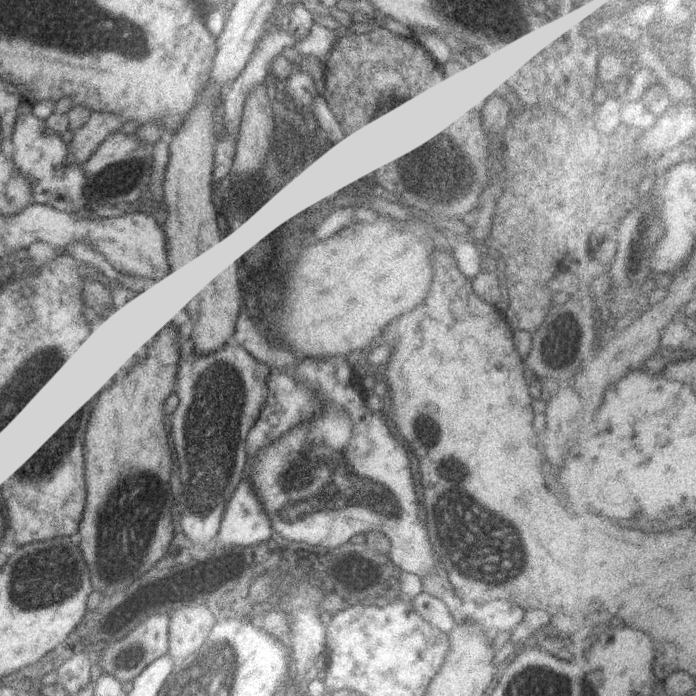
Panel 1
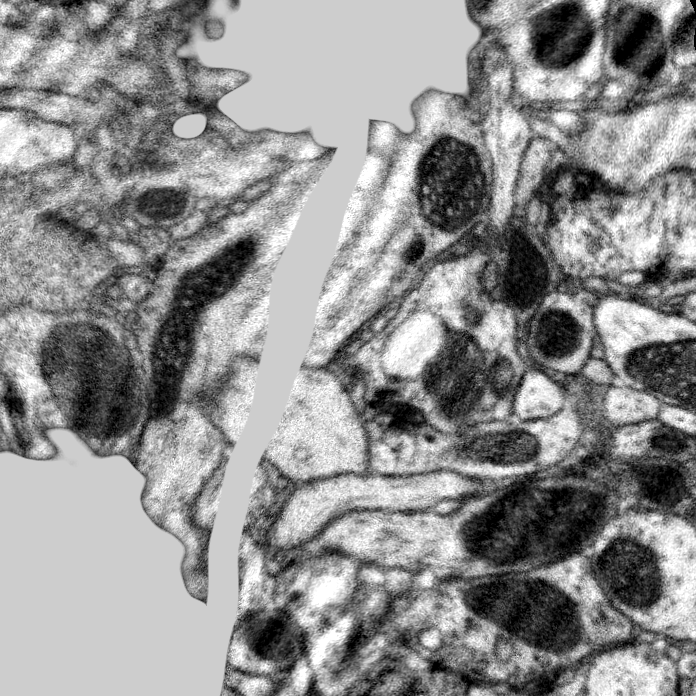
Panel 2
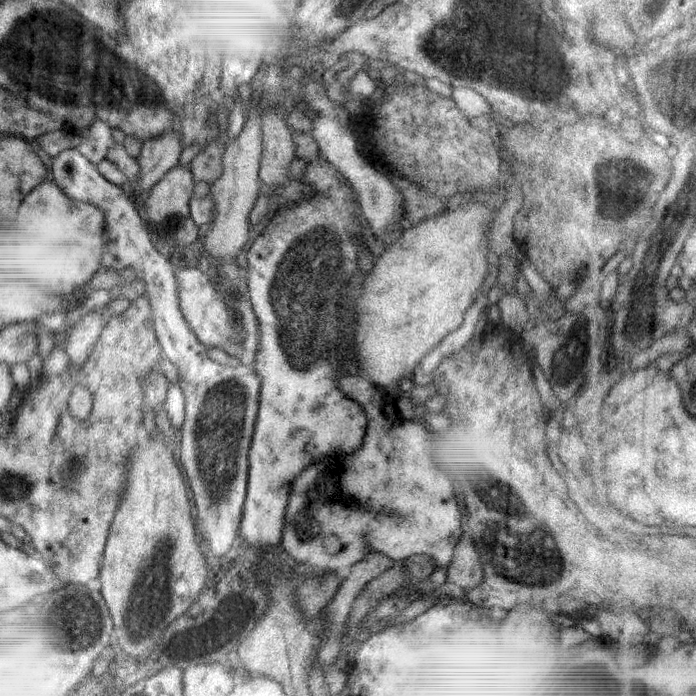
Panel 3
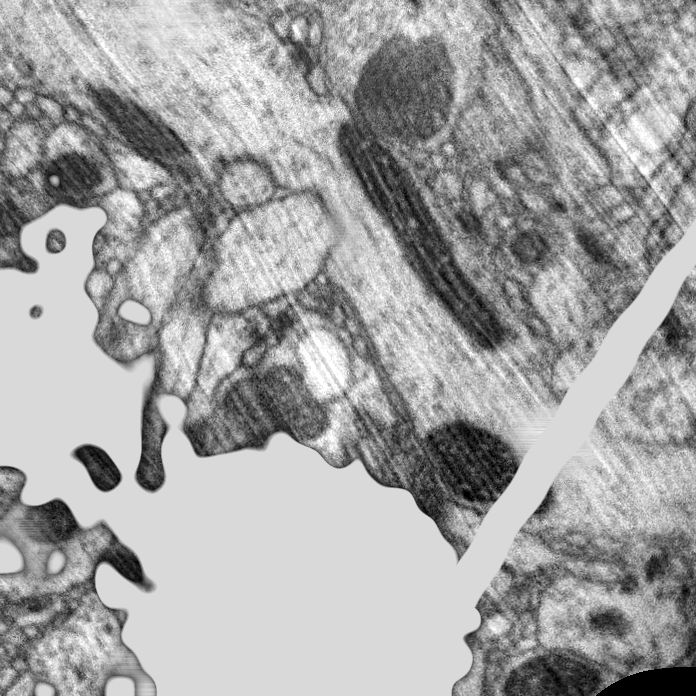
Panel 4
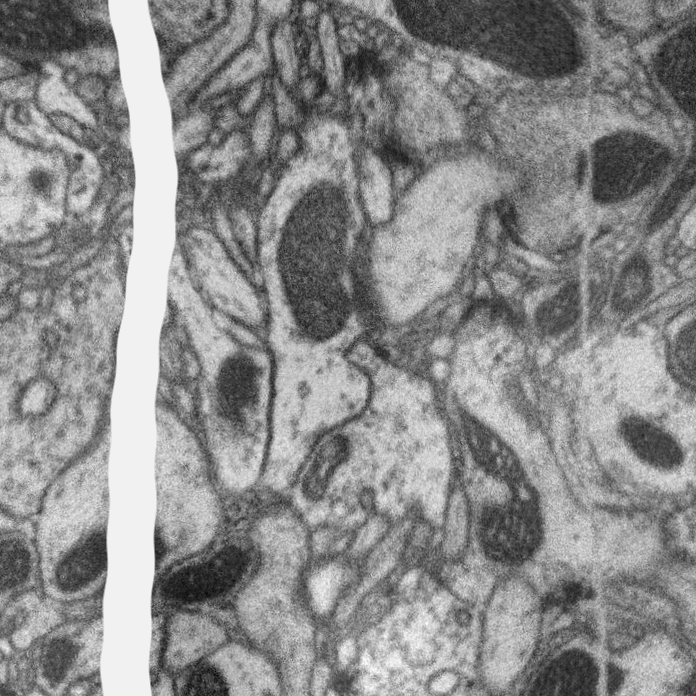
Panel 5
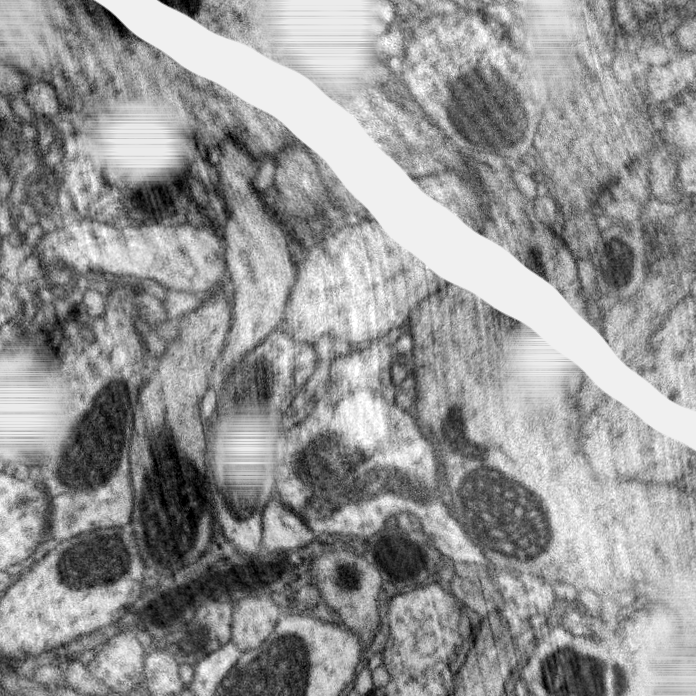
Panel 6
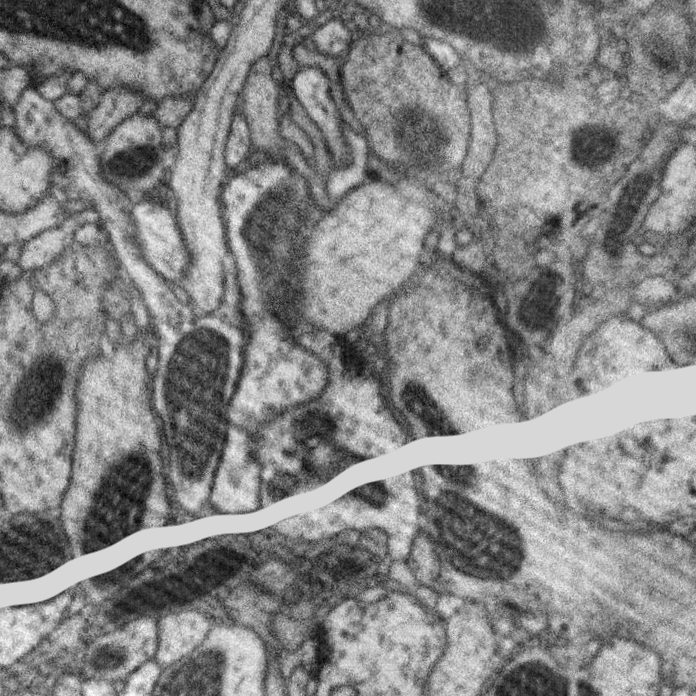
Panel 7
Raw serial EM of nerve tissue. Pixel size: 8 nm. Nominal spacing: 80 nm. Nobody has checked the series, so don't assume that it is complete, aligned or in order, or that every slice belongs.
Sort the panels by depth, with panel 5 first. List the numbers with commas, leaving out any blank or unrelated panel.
5, 3, 7, 1, 6, 2, 4

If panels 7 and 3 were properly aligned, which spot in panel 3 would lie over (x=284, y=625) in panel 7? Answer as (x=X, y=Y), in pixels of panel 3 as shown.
(x=310, y=663)

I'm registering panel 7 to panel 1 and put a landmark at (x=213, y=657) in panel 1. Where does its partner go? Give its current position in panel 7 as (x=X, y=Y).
(x=209, y=656)

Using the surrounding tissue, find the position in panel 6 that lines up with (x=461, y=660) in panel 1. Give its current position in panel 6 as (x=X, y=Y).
(x=498, y=636)

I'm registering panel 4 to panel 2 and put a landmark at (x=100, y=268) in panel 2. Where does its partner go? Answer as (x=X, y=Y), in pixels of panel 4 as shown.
(x=475, y=169)

